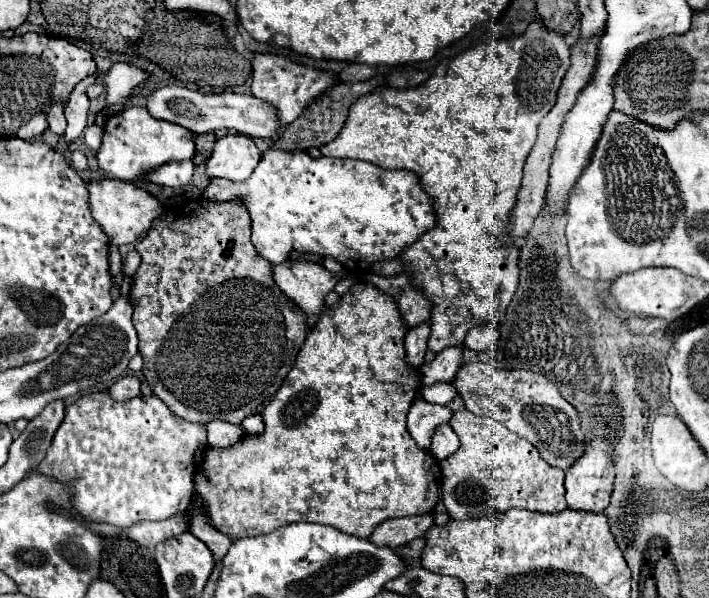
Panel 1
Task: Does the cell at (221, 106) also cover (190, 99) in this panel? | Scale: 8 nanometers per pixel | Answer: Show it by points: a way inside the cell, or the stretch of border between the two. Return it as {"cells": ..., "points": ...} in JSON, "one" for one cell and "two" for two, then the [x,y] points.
{"cells":"one","points":[[207,102]]}

